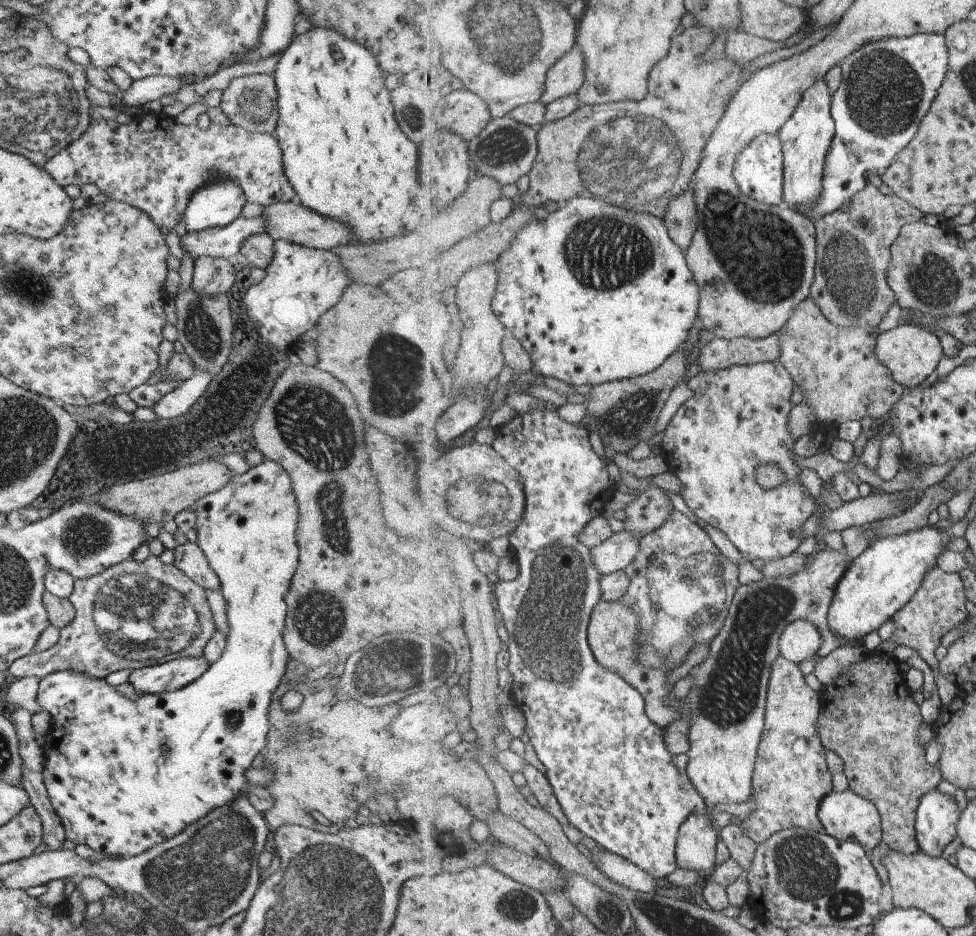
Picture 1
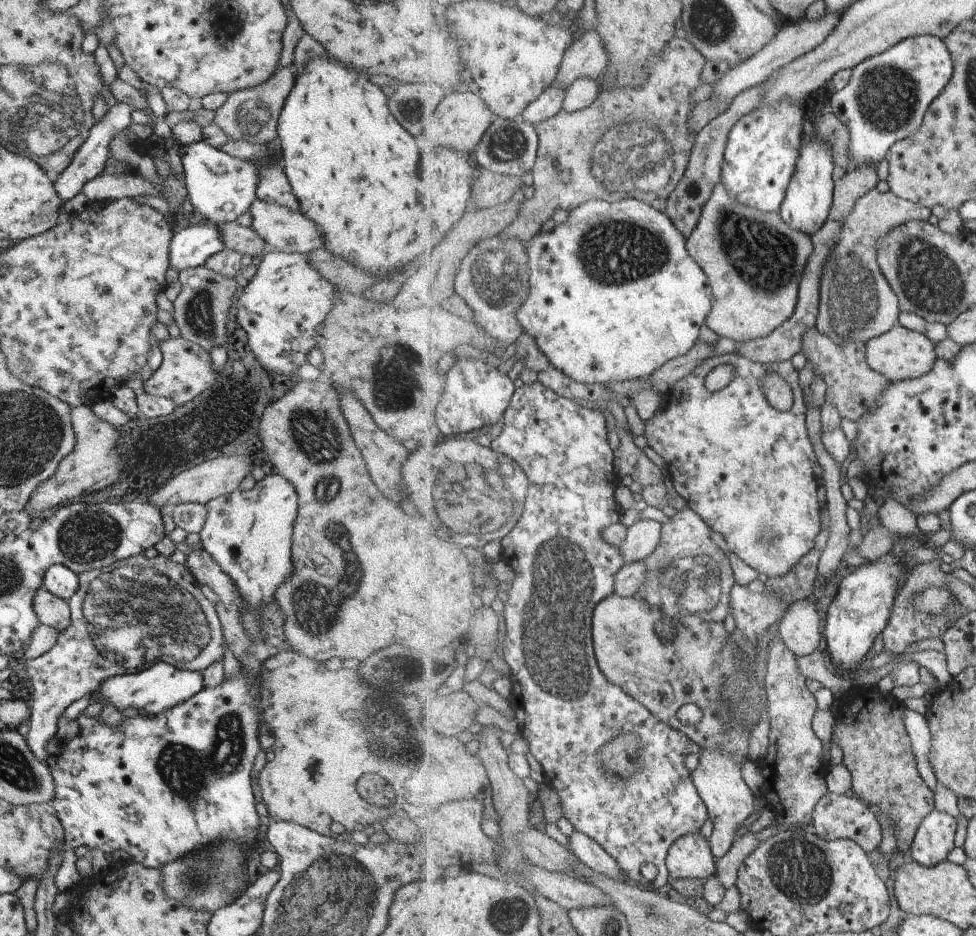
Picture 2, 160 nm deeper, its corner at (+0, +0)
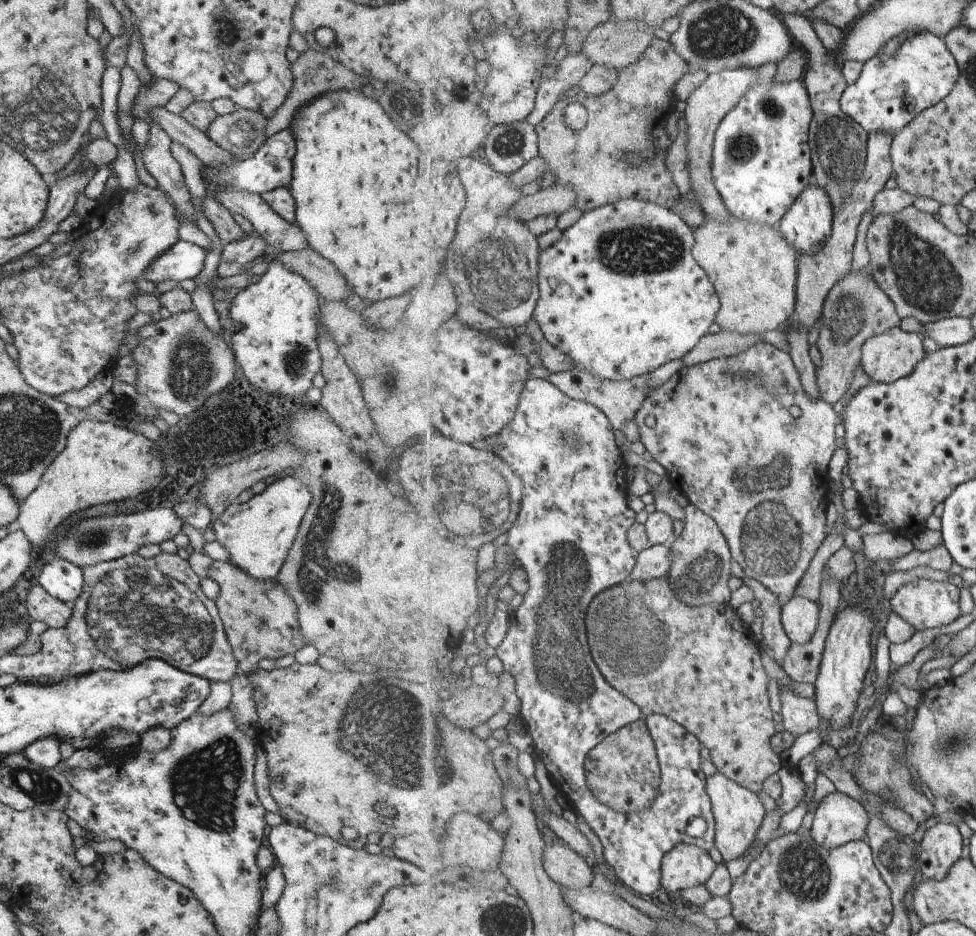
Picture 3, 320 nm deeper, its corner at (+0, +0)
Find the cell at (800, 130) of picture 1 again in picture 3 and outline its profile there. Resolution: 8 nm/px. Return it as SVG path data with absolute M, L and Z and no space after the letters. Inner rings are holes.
M815 182L799 196L798 200L790 211L783 217L779 230L782 235L790 242L799 252L799 254L814 255L818 253L822 246L831 238L834 231L834 206L832 205L829 195Z

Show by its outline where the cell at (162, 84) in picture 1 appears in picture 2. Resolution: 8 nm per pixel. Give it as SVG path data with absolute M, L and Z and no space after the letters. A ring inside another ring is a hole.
M116 101L111 108L107 108L107 112L105 112L101 119L94 122L93 126L89 128L87 139L79 146L71 163L63 170L63 173L57 176L57 179L53 179L53 188L55 188L55 194L59 196L61 203L71 200L73 196L79 193L81 186L85 182L89 182L89 180L101 174L101 170L105 166L105 160L108 157L109 142L111 142L113 136L119 136L125 128L128 128L131 122L131 114L132 111L129 108L129 104Z

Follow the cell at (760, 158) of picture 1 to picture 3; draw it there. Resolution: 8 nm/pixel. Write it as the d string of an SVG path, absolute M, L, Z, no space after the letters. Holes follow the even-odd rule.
M775 78L757 81L726 116L723 117L722 123L719 125L714 138L713 176L715 186L719 189L723 200L726 202L727 208L732 212L733 216L753 224L761 223L774 228L781 224L783 217L790 211L790 208L794 206L799 196L814 182L814 166L810 147L810 126L813 117L814 108L812 107L812 100L804 81L799 79L776 81Z

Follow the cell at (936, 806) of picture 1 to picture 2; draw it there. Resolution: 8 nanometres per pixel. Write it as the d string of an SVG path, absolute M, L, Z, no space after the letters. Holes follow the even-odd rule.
M934 810L923 820L918 834L914 838L914 843L910 850L913 860L928 867L934 867L943 861L947 861L949 852L955 848L955 834L957 834L957 820L951 814Z

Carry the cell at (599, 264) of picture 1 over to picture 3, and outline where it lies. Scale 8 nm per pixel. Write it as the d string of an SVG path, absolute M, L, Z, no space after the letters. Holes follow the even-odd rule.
M633 197L621 199L616 203L590 211L585 209L581 218L562 233L561 239L543 251L539 271L542 299L539 300L538 307L535 309L533 322L539 322L547 342L560 348L566 355L573 357L577 366L603 380L629 380L647 375L671 360L683 359L708 334L709 328L713 326L713 322L716 322L718 312L722 307L718 289L706 269L698 263L698 260L695 260L693 254L696 243L694 231L695 229L688 225L676 210L663 208L659 204L637 200Z

